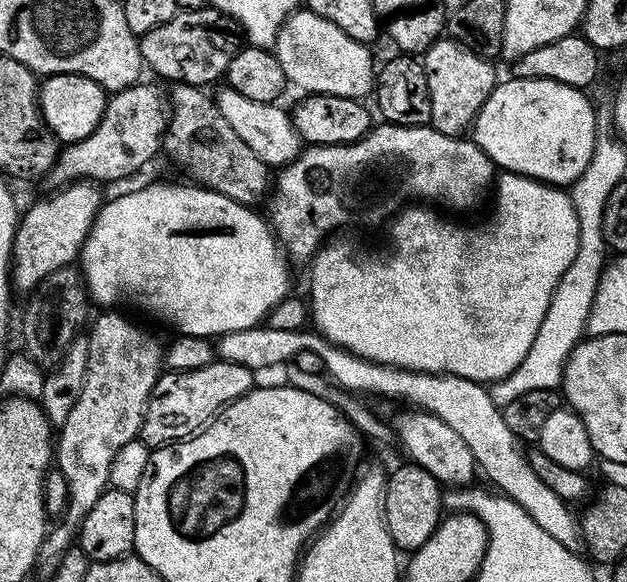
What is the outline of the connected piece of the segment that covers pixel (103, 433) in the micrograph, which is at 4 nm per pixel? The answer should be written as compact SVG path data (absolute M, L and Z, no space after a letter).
M105 310L97 321L92 321L87 332L89 341L89 357L83 390L75 402L75 406L67 414L67 418L59 426L61 437L55 440L55 468L61 471L65 484L69 487L69 512L74 518L86 516L99 502L99 498L110 487L109 471L115 454L127 442L138 439L141 435L145 407L149 404L149 396L157 384L157 377L162 375L161 360L163 364L163 348L161 344L145 328L132 324L125 316L120 316L120 311Z

